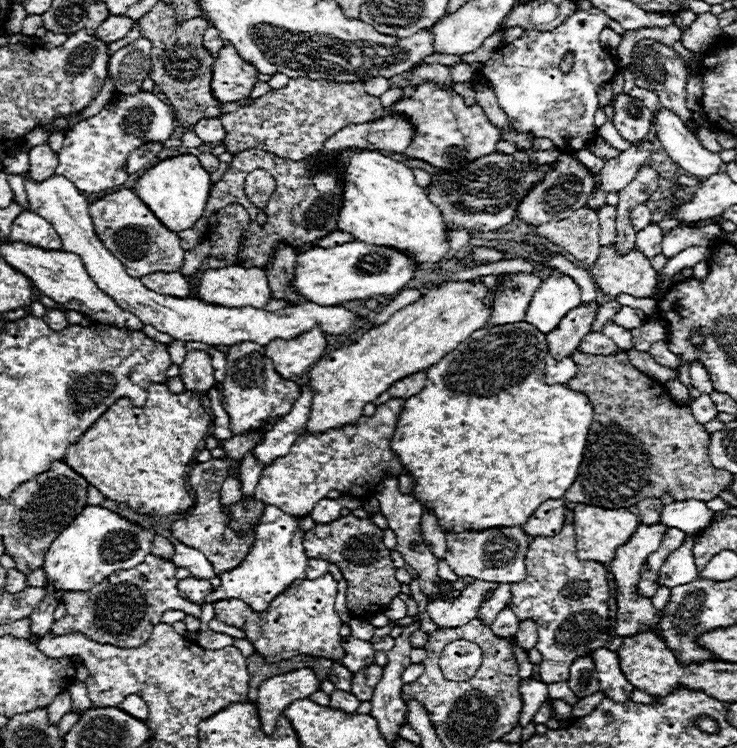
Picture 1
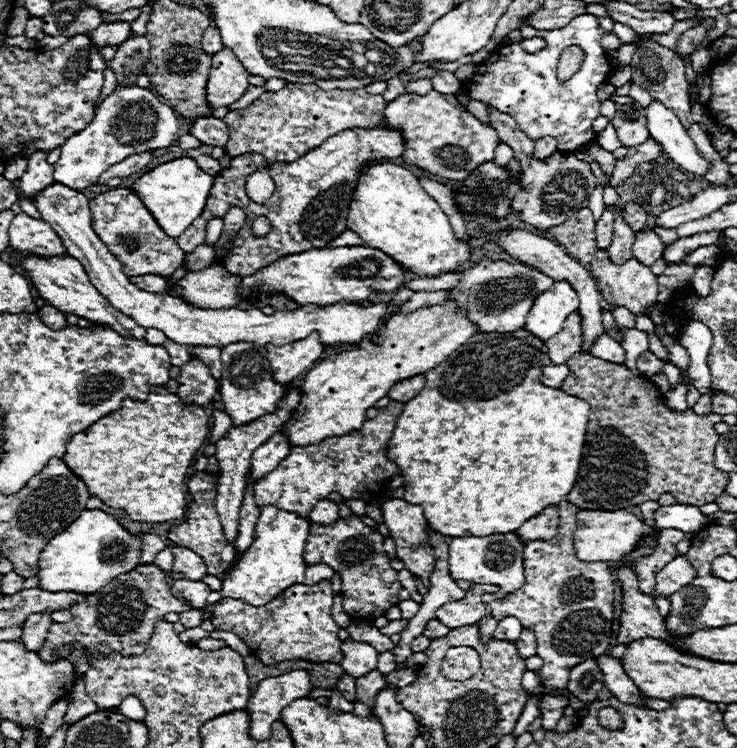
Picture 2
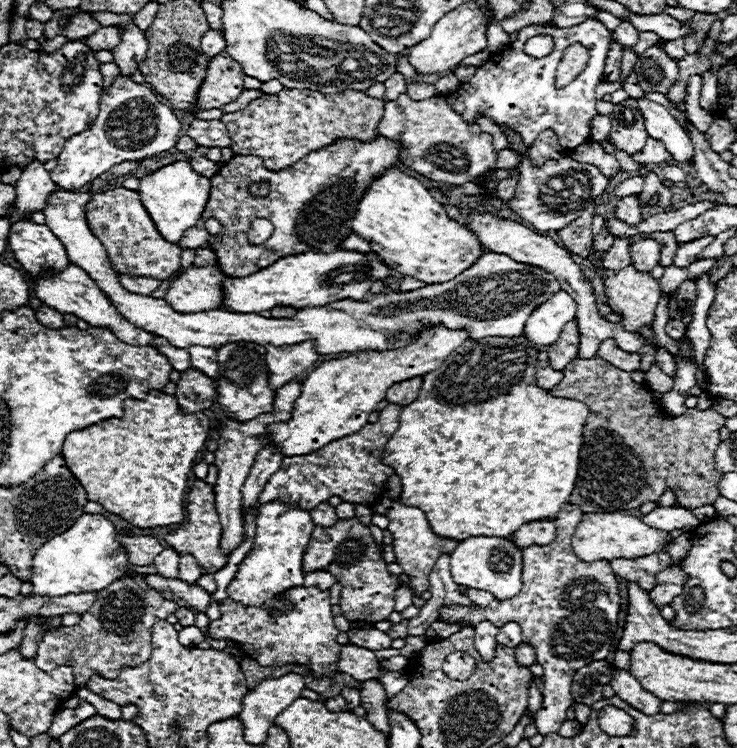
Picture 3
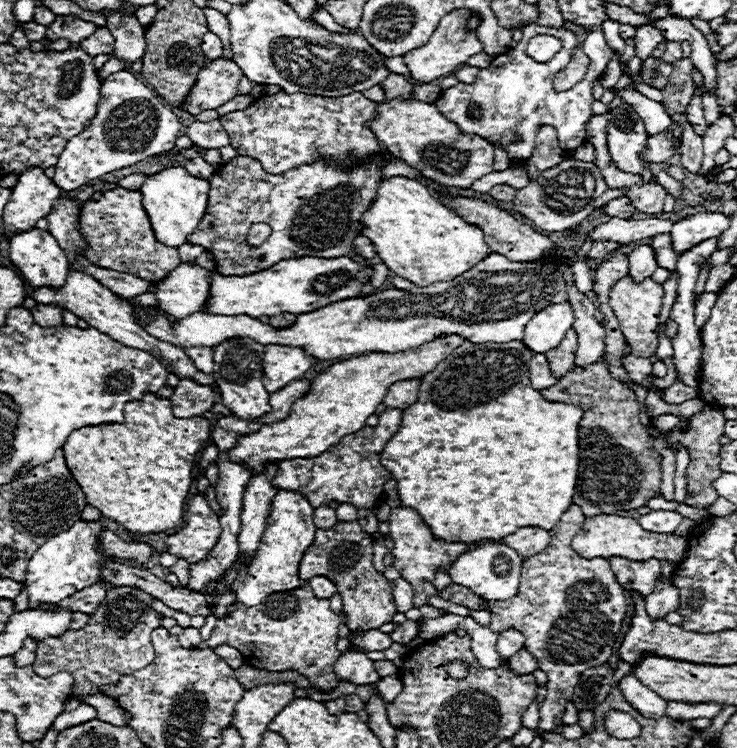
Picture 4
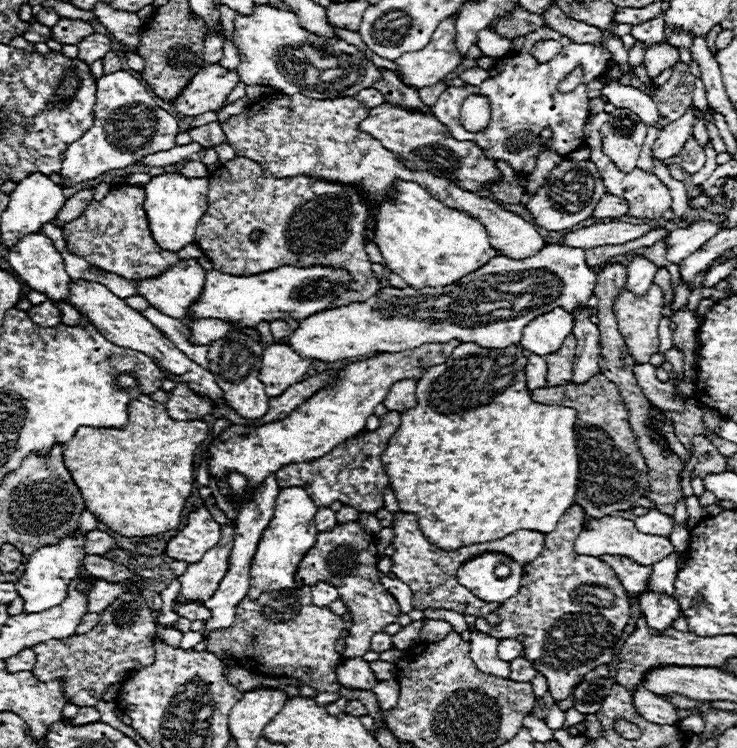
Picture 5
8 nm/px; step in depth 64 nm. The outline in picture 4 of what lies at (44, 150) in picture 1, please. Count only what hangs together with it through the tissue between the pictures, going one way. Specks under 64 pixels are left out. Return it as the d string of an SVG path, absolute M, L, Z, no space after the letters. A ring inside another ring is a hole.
M30 168L18 178L12 190L12 200L2 214L2 230L6 238L28 232L36 228L40 218L52 212L54 202L60 198L62 188L58 188L40 168Z

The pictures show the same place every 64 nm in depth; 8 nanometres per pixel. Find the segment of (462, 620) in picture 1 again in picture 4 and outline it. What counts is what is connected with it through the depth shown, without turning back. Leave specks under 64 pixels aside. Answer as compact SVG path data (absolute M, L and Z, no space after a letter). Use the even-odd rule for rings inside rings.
M572 504L572 508L568 508L568 512L564 512L564 516L560 518L560 524L556 524L556 528L550 532L550 544L540 554L524 560L522 582L520 582L518 594L512 600L490 602L490 616L492 616L490 630L494 630L496 634L500 634L508 628L522 632L524 638L528 640L528 642L524 642L526 650L536 658L538 668L542 672L546 672L546 676L548 676L548 684L546 684L548 694L540 706L540 728L542 730L560 730L562 728L562 724L558 728L554 728L554 716L560 718L564 714L566 704L572 700L574 684L578 684L578 674L582 674L588 668L606 664L610 660L610 656L614 654L614 644L620 634L624 616L628 612L624 588L618 584L608 560L606 558L592 558L592 560L580 558L570 546L572 538L576 536L576 532L580 532L580 528L584 524L584 518L586 516L580 512L580 508L576 508Z

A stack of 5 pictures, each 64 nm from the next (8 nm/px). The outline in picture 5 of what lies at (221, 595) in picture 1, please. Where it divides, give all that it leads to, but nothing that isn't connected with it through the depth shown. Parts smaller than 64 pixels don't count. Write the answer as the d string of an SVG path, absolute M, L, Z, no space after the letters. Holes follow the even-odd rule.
M296 486L296 488L282 488L280 494L276 496L276 506L274 506L274 516L266 530L262 532L262 538L256 548L256 556L252 560L250 568L250 588L248 596L258 598L262 592L272 592L272 590L284 590L284 588L294 588L294 574L298 570L300 560L304 554L316 544L318 530L314 526L314 516L318 512L318 506L312 502L308 496L306 488Z

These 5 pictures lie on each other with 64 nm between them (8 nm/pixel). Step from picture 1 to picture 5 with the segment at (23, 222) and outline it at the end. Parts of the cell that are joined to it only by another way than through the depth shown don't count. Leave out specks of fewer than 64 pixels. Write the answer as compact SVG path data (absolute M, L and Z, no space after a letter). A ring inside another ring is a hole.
M32 234L32 236L24 236L24 240L20 240L20 244L16 244L16 248L12 248L8 252L8 262L10 268L14 270L14 274L30 288L36 292L44 292L46 298L52 304L64 302L68 292L70 292L70 276L64 270L64 260L60 258L60 254L56 252L56 248L52 246L52 240L44 234Z

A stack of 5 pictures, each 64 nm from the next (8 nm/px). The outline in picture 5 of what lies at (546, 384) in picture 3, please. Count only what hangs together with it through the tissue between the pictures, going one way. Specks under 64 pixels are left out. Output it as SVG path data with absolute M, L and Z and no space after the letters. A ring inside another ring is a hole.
M528 356L528 364L524 368L528 388L544 388L546 386L546 360L540 356Z

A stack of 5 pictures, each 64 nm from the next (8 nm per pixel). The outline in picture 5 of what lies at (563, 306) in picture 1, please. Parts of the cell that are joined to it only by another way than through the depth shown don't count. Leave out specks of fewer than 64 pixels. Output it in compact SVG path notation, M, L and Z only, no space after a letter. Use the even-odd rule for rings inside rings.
M554 308L546 316L538 316L528 324L522 332L522 346L538 356L554 354L562 348L562 342L568 334L572 334L574 328L574 316Z

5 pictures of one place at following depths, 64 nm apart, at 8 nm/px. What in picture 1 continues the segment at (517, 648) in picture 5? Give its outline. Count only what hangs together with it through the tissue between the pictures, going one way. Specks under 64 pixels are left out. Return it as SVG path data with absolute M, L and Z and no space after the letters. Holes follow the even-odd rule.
M502 610L496 618L496 622L492 624L492 632L498 638L514 638L518 634L518 626L520 626L520 620L516 618L516 614Z

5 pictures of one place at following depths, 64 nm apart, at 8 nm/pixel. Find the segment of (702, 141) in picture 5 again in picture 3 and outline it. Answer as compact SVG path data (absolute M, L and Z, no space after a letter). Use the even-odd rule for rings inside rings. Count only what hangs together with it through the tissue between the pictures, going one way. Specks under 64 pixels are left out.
M692 74L692 76L690 76L690 84L688 84L686 114L688 114L688 120L692 122L692 126L694 126L698 132L706 132L708 126L712 124L712 118L710 118L708 112L700 106L700 90L702 90L702 76Z

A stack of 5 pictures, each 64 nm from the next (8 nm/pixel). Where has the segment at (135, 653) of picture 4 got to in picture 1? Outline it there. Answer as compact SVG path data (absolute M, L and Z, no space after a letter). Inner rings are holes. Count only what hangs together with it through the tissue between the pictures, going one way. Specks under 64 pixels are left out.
M148 556L144 564L138 564L128 572L116 572L116 576L110 576L104 584L98 584L92 592L64 592L62 602L68 602L66 616L52 624L52 636L84 632L84 636L98 644L140 648L150 640L152 628L160 622L166 610L182 610L192 616L201 616L201 606L178 596L178 580L174 572L176 566L170 560Z

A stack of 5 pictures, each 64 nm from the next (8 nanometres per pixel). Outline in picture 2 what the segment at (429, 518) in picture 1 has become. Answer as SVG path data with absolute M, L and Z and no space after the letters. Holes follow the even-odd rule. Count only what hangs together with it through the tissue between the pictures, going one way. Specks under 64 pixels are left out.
M428 528L428 532L430 532L430 538L432 538L434 554L436 554L436 568L430 574L430 588L428 588L428 594L424 596L424 602L420 604L418 614L408 620L406 630L400 634L402 642L394 648L394 656L398 658L398 668L406 668L406 658L412 654L410 652L410 642L424 632L424 628L430 620L436 618L436 610L446 602L462 600L466 596L466 592L452 580L452 576L448 572L448 544L446 544L446 538L442 534L430 530L430 528Z

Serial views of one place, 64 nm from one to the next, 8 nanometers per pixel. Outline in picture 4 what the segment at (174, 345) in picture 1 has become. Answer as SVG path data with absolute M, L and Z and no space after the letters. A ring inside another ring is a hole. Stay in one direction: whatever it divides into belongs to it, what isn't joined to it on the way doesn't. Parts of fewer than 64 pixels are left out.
M70 272L68 278L66 278L66 286L60 288L60 290L36 288L32 292L32 300L36 300L38 304L60 304L60 308L74 312L78 318L86 320L96 330L108 334L112 340L116 340L116 342L120 342L120 344L124 344L128 348L138 348L138 350L144 350L144 352L152 352L152 356L160 358L166 366L170 366L170 372L174 372L178 378L192 378L196 384L206 384L206 386L216 388L216 378L212 374L200 372L192 364L192 360L184 354L182 348L178 348L178 346L174 346L170 342L164 342L164 340L148 334L146 326L136 318L132 306L126 300L118 298L106 286L102 286L100 282L96 282L90 276L84 276L82 272Z

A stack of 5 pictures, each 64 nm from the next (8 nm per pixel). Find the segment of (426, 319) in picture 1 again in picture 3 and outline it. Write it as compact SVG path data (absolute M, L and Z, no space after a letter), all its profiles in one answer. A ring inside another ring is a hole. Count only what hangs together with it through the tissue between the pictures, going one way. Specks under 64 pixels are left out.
M436 326L424 330L416 344L402 350L364 350L324 362L304 380L304 392L294 402L292 418L284 424L268 426L266 444L274 444L276 452L282 456L304 456L322 450L342 436L358 432L368 422L368 414L376 412L378 402L384 400L384 394L392 384L436 370L464 340L468 340L466 332Z

